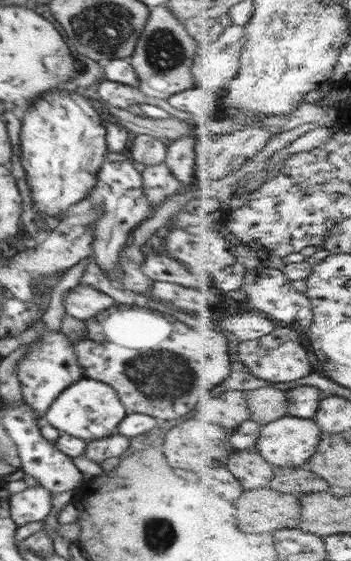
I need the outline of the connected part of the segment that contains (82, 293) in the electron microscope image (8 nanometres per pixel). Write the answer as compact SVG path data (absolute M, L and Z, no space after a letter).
M81 283L72 287L62 299L63 313L78 320L89 319L115 303L105 293Z

